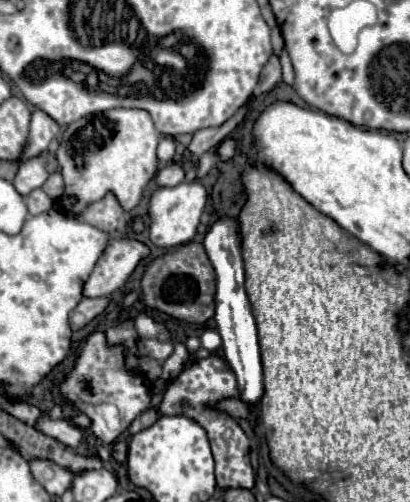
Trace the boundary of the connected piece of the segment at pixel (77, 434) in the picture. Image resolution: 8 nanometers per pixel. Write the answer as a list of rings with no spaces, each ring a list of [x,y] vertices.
[[[42,414],[42,418],[38,420],[36,428],[40,432],[56,438],[58,442],[74,448],[74,450],[82,446],[82,438],[84,438],[82,430],[78,426],[74,426],[72,422],[68,422],[68,420],[62,420],[62,418],[60,420],[52,420],[48,414]]]

